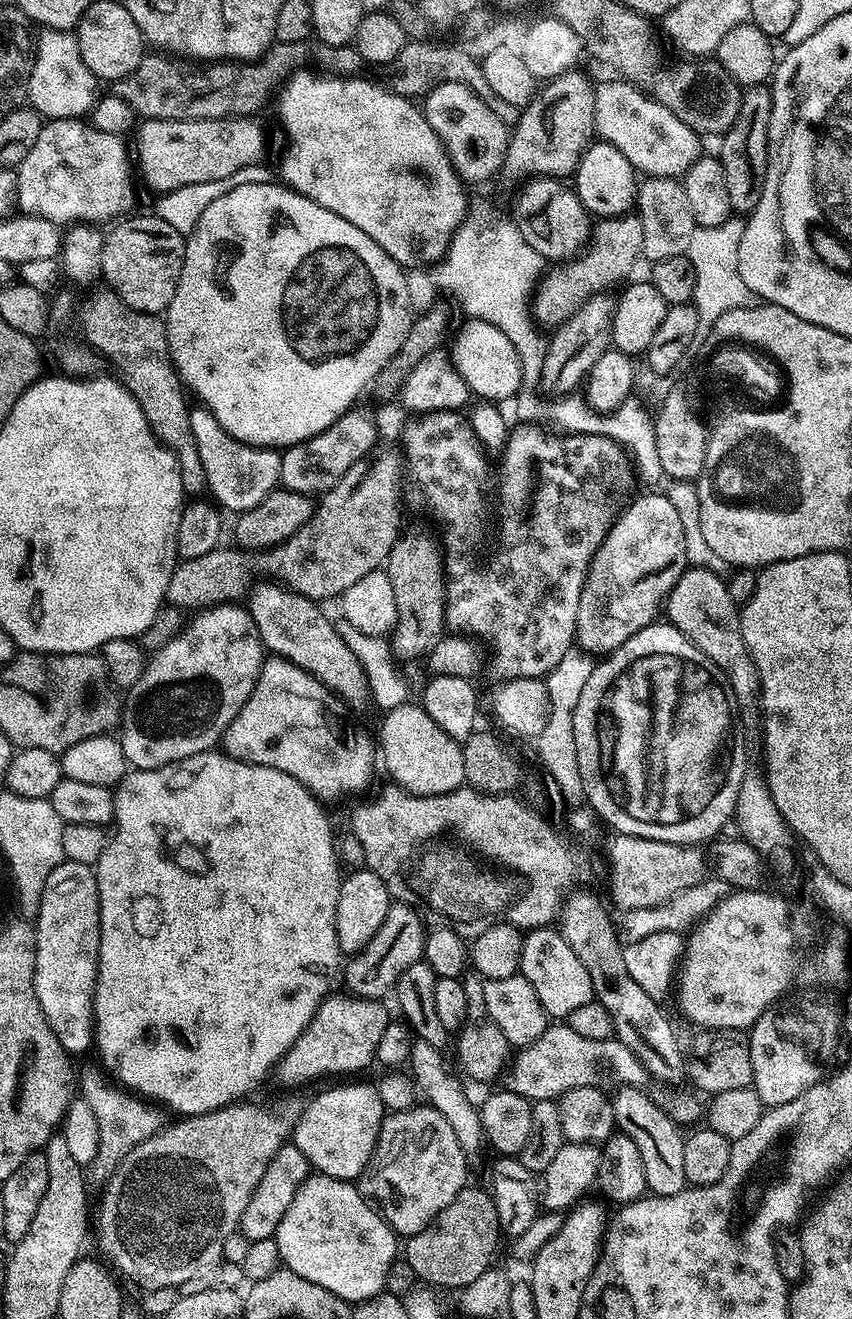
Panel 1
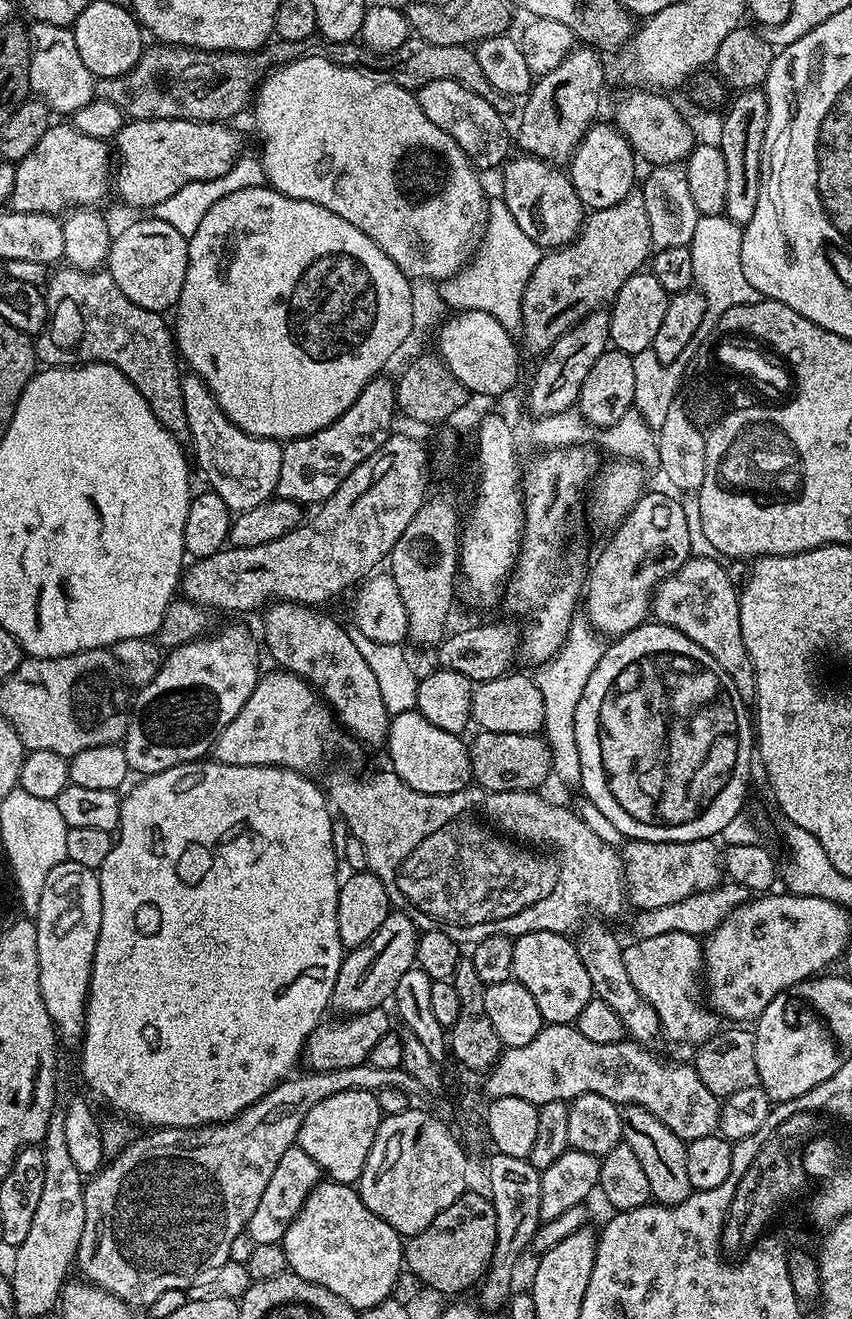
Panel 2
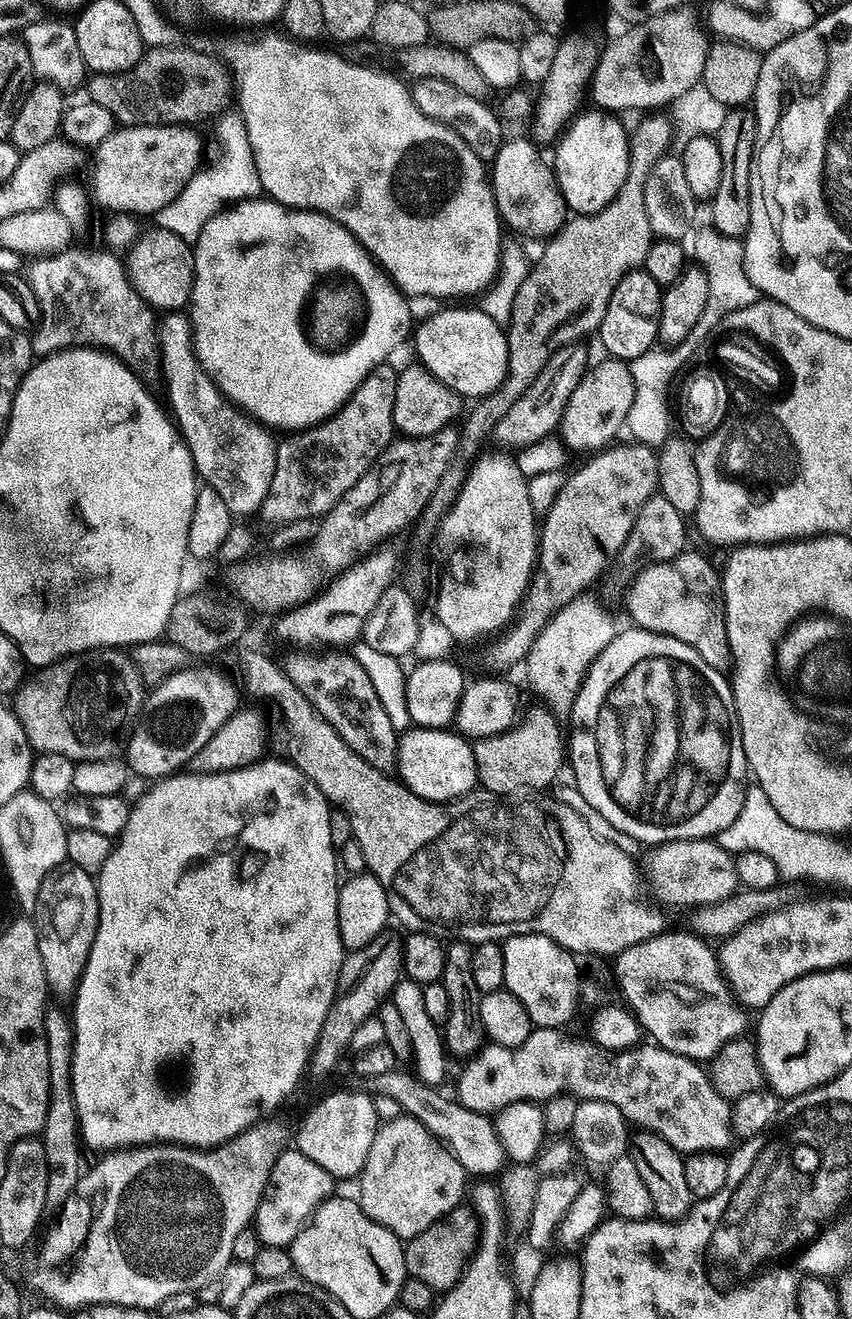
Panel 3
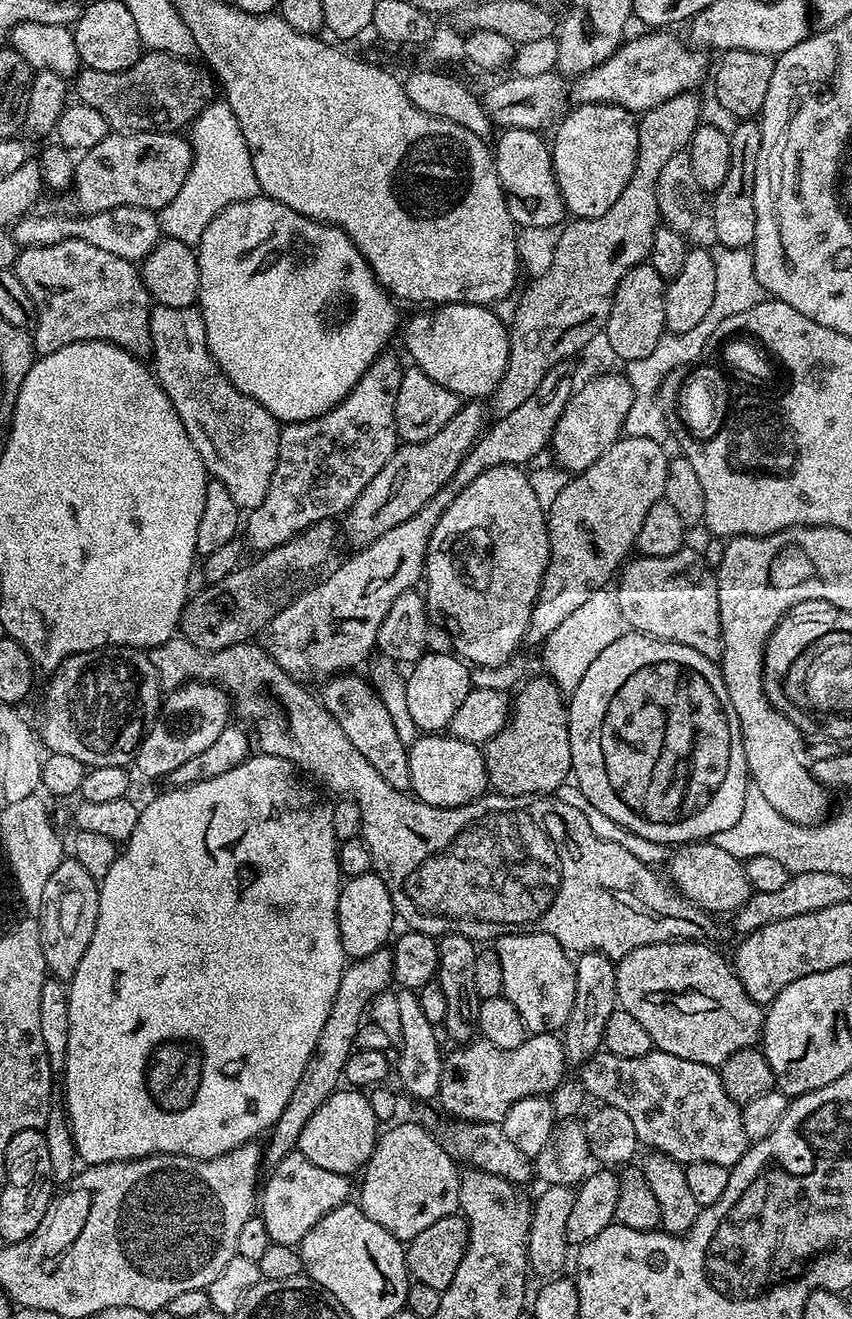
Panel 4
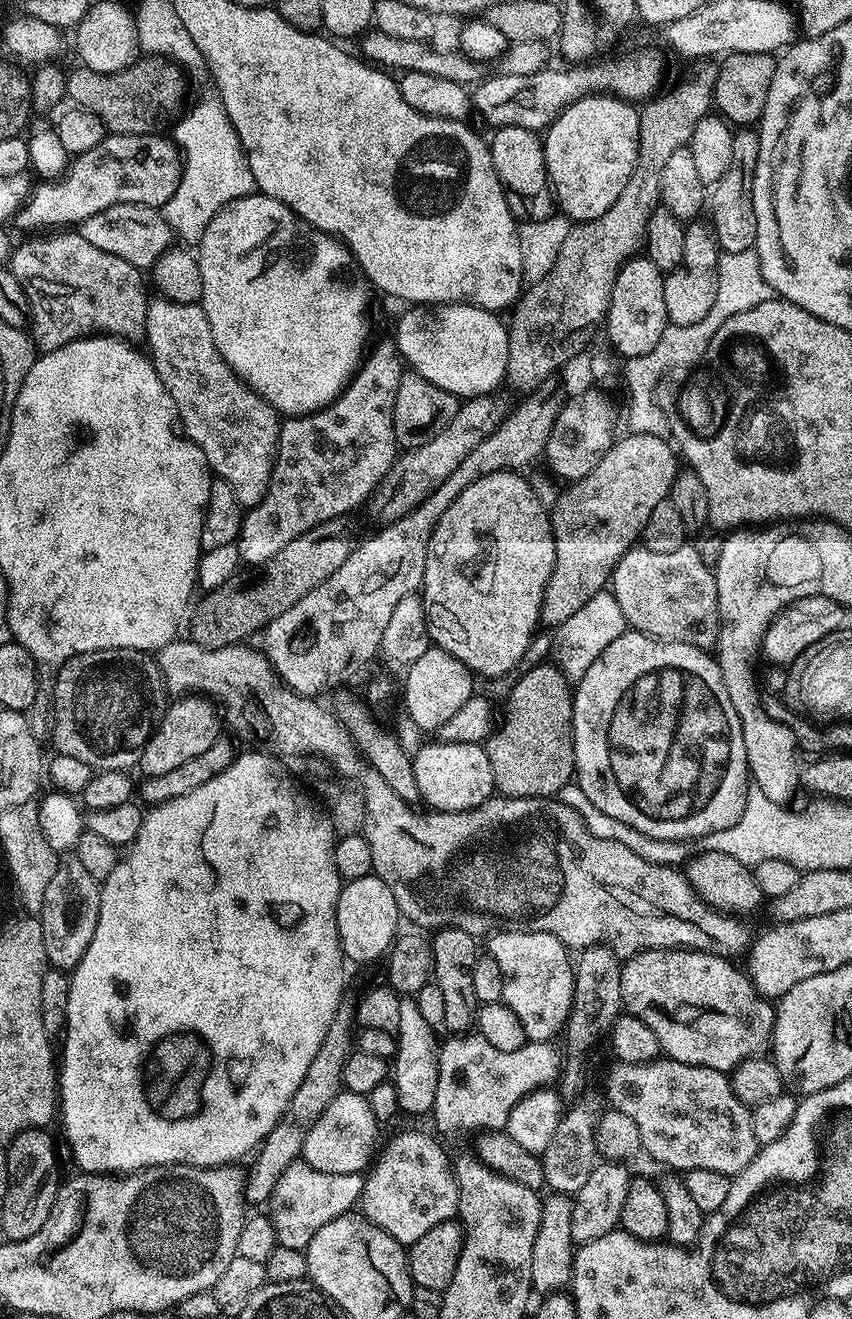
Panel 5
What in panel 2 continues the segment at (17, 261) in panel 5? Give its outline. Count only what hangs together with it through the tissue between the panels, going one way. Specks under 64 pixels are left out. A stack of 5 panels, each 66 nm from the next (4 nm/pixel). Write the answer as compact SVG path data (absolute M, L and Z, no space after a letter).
M71 266L60 267L46 281L48 325L34 340L37 361L44 366L63 365L64 355L71 350L72 343L80 340L81 350L88 355L85 357L92 362L116 367L134 386L134 390L146 398L146 406L150 406L154 418L158 418L160 425L172 437L181 442L191 441L182 398L181 365L169 321L167 324L161 313L130 302L106 270L83 272Z

